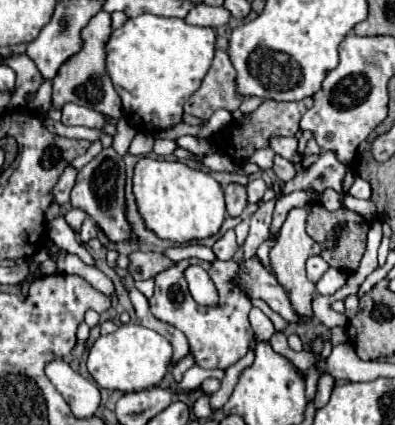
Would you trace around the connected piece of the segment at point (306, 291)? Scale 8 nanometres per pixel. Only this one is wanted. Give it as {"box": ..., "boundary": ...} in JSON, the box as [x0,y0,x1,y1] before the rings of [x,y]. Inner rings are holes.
{"box":[270,207,344,321],"boundary":[[[304,207],[304,209],[292,209],[292,211],[290,211],[288,221],[286,221],[286,223],[282,225],[282,229],[280,229],[278,241],[276,241],[274,249],[270,251],[270,257],[272,257],[272,271],[274,271],[276,279],[278,279],[278,283],[286,289],[286,293],[288,293],[288,297],[290,297],[290,303],[294,305],[294,311],[296,311],[302,319],[306,319],[306,321],[310,321],[310,319],[314,317],[314,315],[312,315],[314,283],[308,281],[308,277],[306,277],[306,269],[304,269],[304,263],[306,263],[308,257],[318,255],[322,249],[330,249],[330,247],[334,247],[334,245],[336,245],[336,237],[340,233],[340,228],[344,225],[339,224],[335,228],[334,237],[331,240],[326,240],[323,243],[316,243],[316,241],[310,239],[310,237],[306,235],[306,231],[304,231],[308,209],[310,209],[310,207]]]}

